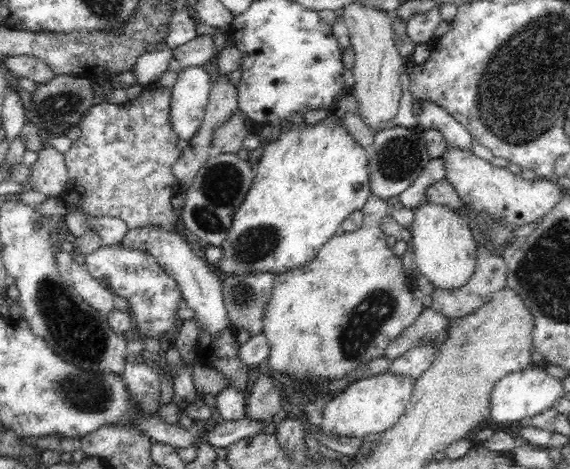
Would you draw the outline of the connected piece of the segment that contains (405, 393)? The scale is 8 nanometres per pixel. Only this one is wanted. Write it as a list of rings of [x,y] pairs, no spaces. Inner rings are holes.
[[[391,371],[350,383],[339,395],[325,404],[320,431],[326,435],[332,433],[355,438],[363,438],[371,433],[383,433],[403,415],[413,395],[414,383],[413,377],[403,377]]]

